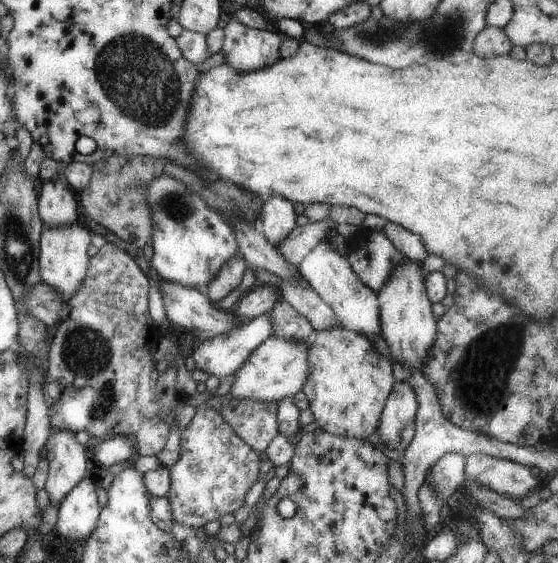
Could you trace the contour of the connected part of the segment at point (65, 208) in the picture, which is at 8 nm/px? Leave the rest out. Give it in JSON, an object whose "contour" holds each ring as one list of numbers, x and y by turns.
{"contour":[[63,174,40,182,38,189,38,212,42,226,61,228,77,222,78,199]]}

